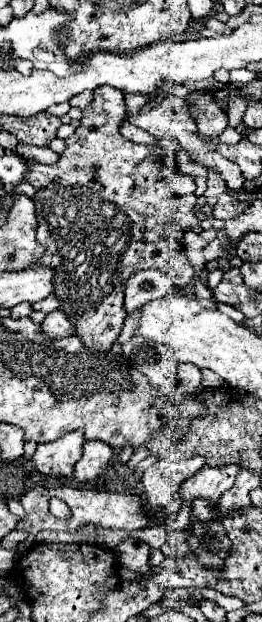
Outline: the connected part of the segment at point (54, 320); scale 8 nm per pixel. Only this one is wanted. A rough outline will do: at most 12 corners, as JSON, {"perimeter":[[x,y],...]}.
{"perimeter":[[52,311],[40,323],[50,339],[74,335],[74,323],[62,311]]}

